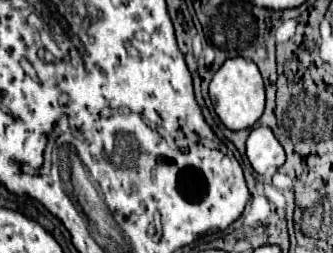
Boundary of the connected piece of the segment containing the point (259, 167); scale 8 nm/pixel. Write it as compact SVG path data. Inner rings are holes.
M258 126L250 132L246 140L246 156L258 174L266 174L272 168L280 168L286 160L284 148L274 138L268 126Z

